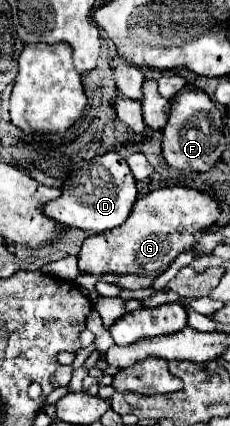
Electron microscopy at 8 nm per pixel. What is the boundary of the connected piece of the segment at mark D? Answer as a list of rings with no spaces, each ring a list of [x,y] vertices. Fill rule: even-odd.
[[[103,153],[93,157],[87,165],[79,163],[71,173],[69,183],[61,187],[61,197],[45,203],[41,211],[49,219],[65,227],[77,227],[89,233],[103,233],[119,227],[129,217],[135,199],[135,177],[131,175],[127,163],[117,153]]]

